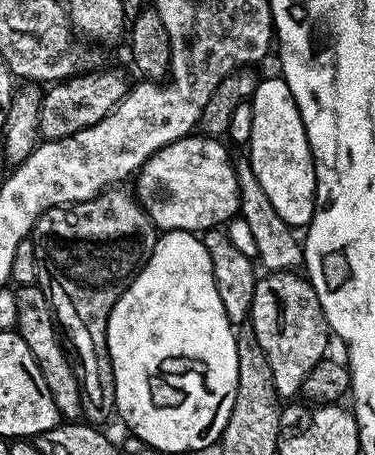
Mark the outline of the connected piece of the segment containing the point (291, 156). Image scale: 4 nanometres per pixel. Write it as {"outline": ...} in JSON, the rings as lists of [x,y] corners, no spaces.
{"outline":[[[281,77],[263,78],[254,91],[250,108],[252,133],[248,158],[256,173],[256,181],[260,181],[264,193],[268,193],[268,201],[272,201],[276,213],[291,229],[305,228],[314,216],[314,190],[318,188],[318,177],[306,126],[298,112],[292,89]]]}

